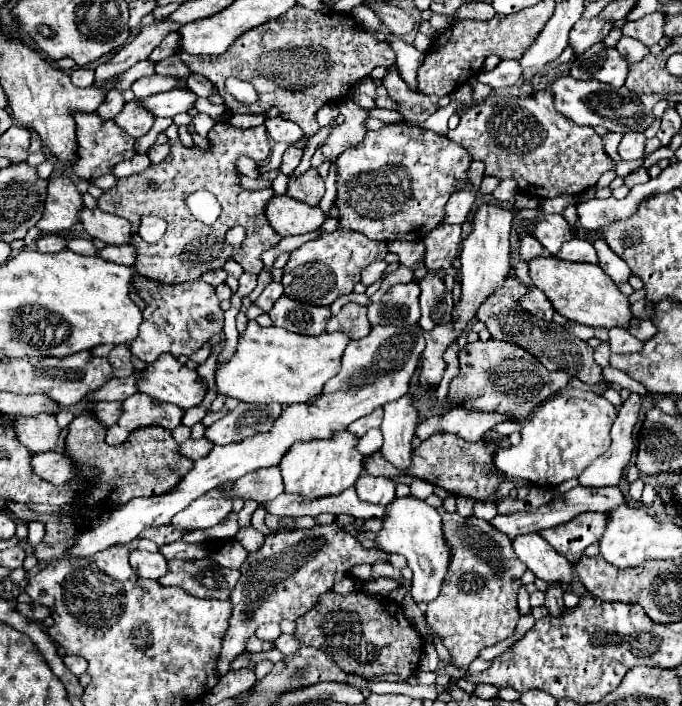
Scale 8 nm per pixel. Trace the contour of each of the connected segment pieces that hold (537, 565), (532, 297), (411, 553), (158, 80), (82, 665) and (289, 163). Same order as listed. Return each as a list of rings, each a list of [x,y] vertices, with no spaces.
[[[540,533],[518,535],[512,539],[512,547],[518,559],[522,559],[522,563],[546,583],[570,581],[572,563],[568,563],[566,557],[558,555],[554,547],[544,537],[540,537]]]
[[[530,289],[528,295],[520,301],[522,307],[530,313],[534,313],[536,317],[540,319],[546,319],[546,321],[552,321],[552,315],[554,315],[554,309],[550,305],[550,301],[546,299],[546,295],[540,291],[540,289]]]
[[[414,495],[396,497],[390,505],[386,505],[386,517],[382,517],[382,529],[376,535],[376,539],[356,538],[366,549],[379,547],[388,553],[404,555],[408,559],[408,567],[414,571],[414,579],[412,579],[414,603],[428,603],[438,597],[448,569],[450,549],[446,547],[442,537],[442,517],[426,501]]]
[[[150,75],[150,77],[142,77],[138,81],[134,81],[134,85],[130,87],[134,91],[136,97],[146,97],[146,95],[154,95],[154,93],[162,93],[162,91],[170,91],[176,85],[176,77],[168,77],[168,75]]]
[[[64,655],[62,661],[64,661],[64,665],[66,665],[76,677],[80,677],[80,675],[86,671],[86,661],[84,661],[82,657],[76,657],[76,655]]]
[[[288,147],[286,151],[284,151],[284,157],[282,157],[282,173],[284,175],[290,175],[290,173],[294,173],[294,169],[298,167],[298,163],[300,163],[300,157],[302,157],[302,151],[300,149],[296,149],[296,147]]]

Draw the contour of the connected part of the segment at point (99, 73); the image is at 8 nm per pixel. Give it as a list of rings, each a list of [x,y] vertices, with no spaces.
[[[154,23],[150,27],[142,27],[142,31],[138,33],[138,37],[128,43],[126,47],[122,47],[108,63],[100,63],[96,67],[96,81],[106,81],[114,75],[124,73],[126,69],[130,69],[132,65],[136,65],[138,61],[144,61],[150,57],[150,53],[156,49],[158,41],[162,41],[166,37],[168,31],[180,29],[180,25],[176,23]]]

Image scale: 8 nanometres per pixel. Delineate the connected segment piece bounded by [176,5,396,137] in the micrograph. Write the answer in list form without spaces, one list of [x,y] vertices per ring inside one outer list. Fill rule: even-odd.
[[[294,5],[294,9],[278,17],[278,21],[270,21],[250,29],[250,33],[242,33],[242,37],[238,37],[238,41],[218,57],[194,57],[190,53],[182,53],[182,49],[176,55],[192,73],[208,77],[208,81],[218,85],[224,105],[232,113],[264,115],[270,107],[278,107],[280,117],[300,125],[304,137],[312,137],[320,129],[314,115],[324,103],[340,101],[342,93],[356,85],[356,81],[370,77],[376,67],[394,65],[396,61],[390,43],[376,41],[354,21],[354,17],[336,11],[324,15],[300,5]],[[228,77],[250,81],[258,93],[258,101],[250,107],[238,103],[224,89],[224,81]]]

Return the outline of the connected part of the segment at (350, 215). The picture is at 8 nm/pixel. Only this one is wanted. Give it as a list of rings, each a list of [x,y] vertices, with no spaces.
[[[396,121],[396,123],[386,123],[380,131],[368,131],[362,145],[354,145],[350,149],[346,149],[342,155],[336,157],[336,189],[338,189],[338,199],[336,199],[336,207],[338,207],[338,213],[340,213],[340,227],[342,229],[352,229],[352,231],[358,231],[374,241],[422,241],[426,237],[426,233],[430,233],[436,225],[440,225],[442,217],[444,217],[444,205],[448,201],[448,197],[454,193],[454,181],[466,181],[466,171],[468,171],[468,165],[470,165],[470,155],[466,149],[462,149],[460,145],[452,143],[448,137],[442,137],[442,135],[436,135],[434,131],[428,131],[428,129],[422,129],[422,127],[412,127],[412,125],[406,125],[402,121]]]

